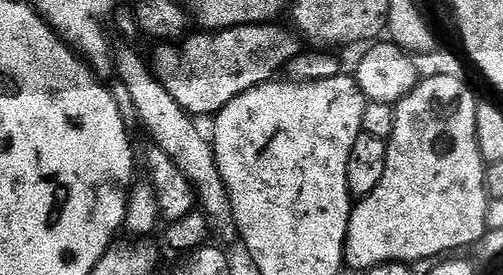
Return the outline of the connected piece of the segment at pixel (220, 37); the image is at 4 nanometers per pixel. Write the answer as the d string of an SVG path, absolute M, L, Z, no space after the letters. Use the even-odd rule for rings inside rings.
M244 23L223 31L201 33L205 35L193 33L180 41L160 44L153 61L151 59L151 70L184 111L194 117L216 116L235 97L261 83L276 80L284 72L285 60L298 55L298 40L273 26L277 25Z

